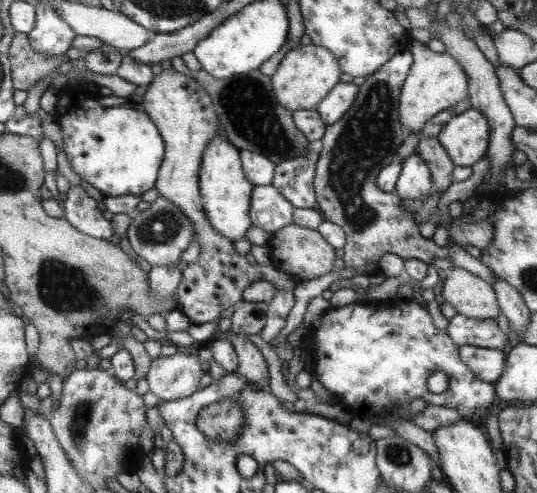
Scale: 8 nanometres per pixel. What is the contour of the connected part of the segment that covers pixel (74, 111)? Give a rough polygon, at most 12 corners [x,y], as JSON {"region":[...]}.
{"region":[[65,85],[53,118],[103,197],[153,188],[164,143],[129,104]]}

